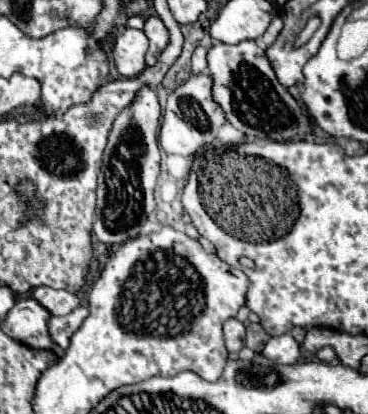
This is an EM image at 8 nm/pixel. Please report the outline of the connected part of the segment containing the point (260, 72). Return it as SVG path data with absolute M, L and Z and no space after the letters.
M242 41L238 45L214 43L208 51L208 71L214 79L212 95L226 113L226 119L252 139L288 141L296 135L310 133L310 117L304 115L298 101L288 89L278 83L264 49L256 41Z

